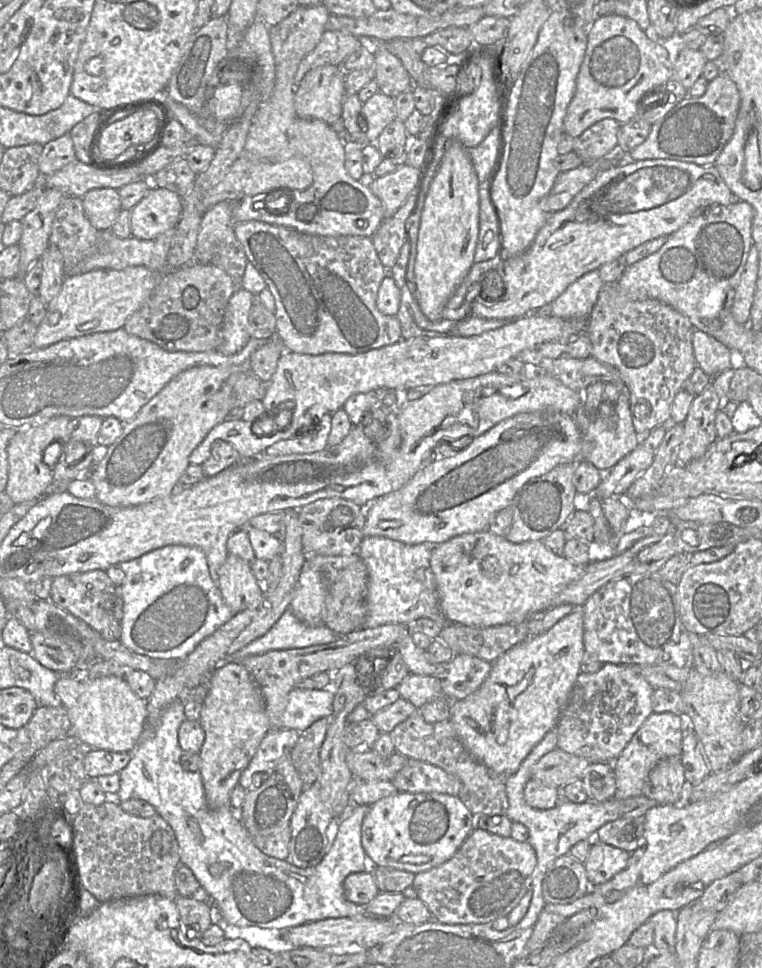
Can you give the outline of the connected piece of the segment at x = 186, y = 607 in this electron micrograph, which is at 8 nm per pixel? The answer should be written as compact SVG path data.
M167 545L122 562L125 574L118 593L123 599L120 642L136 654L183 660L234 613L210 575L206 555L198 547Z

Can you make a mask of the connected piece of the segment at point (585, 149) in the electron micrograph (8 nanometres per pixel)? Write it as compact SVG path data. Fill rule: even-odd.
M612 118L596 122L576 138L573 151L584 163L603 158L617 146L619 126L620 123Z

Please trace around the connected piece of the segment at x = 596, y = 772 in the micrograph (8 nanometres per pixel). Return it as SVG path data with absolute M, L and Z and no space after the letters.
M611 762L591 763L581 777L588 800L604 802L612 799L616 789L616 779Z

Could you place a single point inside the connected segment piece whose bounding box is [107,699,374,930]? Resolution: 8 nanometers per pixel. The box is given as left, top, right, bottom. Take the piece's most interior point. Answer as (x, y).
(247, 888)

